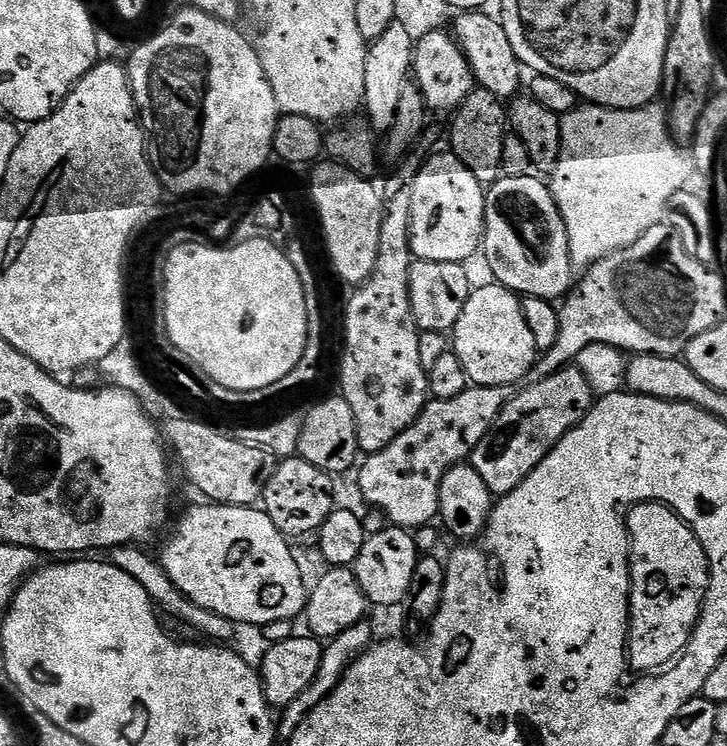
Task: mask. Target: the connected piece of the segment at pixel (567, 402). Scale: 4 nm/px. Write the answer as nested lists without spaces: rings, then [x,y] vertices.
[[[565,366],[544,380],[529,383],[525,392],[509,399],[495,424],[472,451],[470,463],[482,474],[493,497],[508,496],[546,458],[546,454],[575,424],[581,424],[594,403],[590,382],[575,366]]]

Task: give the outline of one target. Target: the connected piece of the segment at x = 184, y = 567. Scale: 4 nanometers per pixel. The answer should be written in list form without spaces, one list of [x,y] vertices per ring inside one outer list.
[[[200,502],[184,512],[184,517],[176,524],[176,533],[168,540],[164,553],[158,556],[166,574],[190,602],[222,614],[233,625],[256,624],[263,626],[283,620],[295,621],[296,615],[303,613],[308,606],[309,585],[304,585],[300,577],[300,564],[292,553],[289,541],[274,526],[269,516],[256,506],[239,504],[217,504]]]

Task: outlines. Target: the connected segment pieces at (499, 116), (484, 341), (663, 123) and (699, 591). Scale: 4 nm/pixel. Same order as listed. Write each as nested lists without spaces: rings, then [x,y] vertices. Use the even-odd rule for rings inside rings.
[[[479,86],[473,87],[472,93],[467,96],[456,109],[452,120],[452,148],[451,155],[460,161],[478,178],[478,182],[491,186],[500,179],[504,167],[502,166],[502,146],[504,137],[509,135],[510,121],[503,99],[490,90]]]
[[[489,282],[473,287],[466,306],[450,333],[450,344],[462,362],[469,381],[482,388],[508,388],[531,373],[538,349],[522,314],[521,297],[503,284]]]
[[[577,106],[560,121],[560,161],[550,172],[552,197],[568,231],[573,261],[591,266],[638,242],[646,230],[665,219],[673,201],[689,187],[688,175],[693,172],[689,153],[674,139],[665,113],[663,116],[656,106],[623,110]]]
[[[635,504],[628,515],[628,538],[632,579],[628,593],[630,632],[631,635],[633,632],[636,636],[644,637],[627,643],[626,656],[632,671],[652,674],[655,668],[667,669],[688,646],[692,631],[700,620],[700,611],[704,608],[710,570],[705,551],[690,525],[665,504]]]

